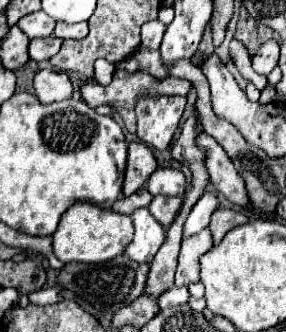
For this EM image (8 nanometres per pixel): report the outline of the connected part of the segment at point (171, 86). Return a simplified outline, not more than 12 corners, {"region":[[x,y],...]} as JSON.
{"region":[[119,68],[109,86],[85,84],[93,108],[109,104],[135,134],[141,96],[187,94],[191,82]]}

